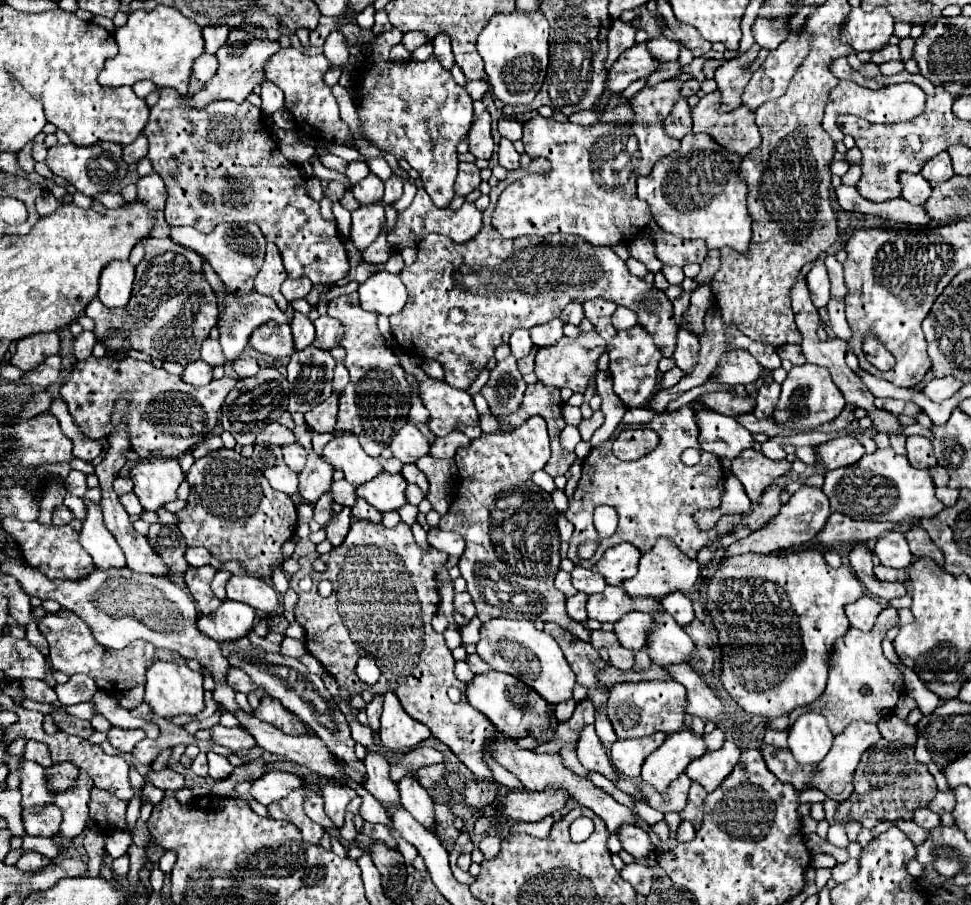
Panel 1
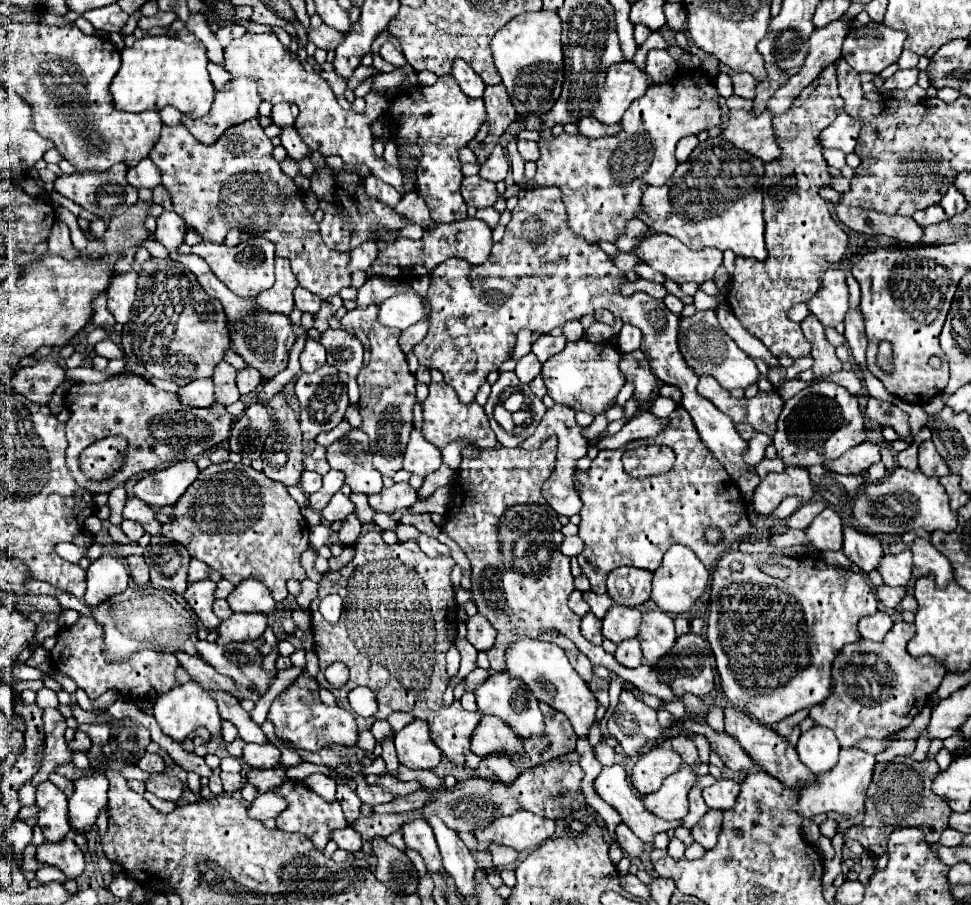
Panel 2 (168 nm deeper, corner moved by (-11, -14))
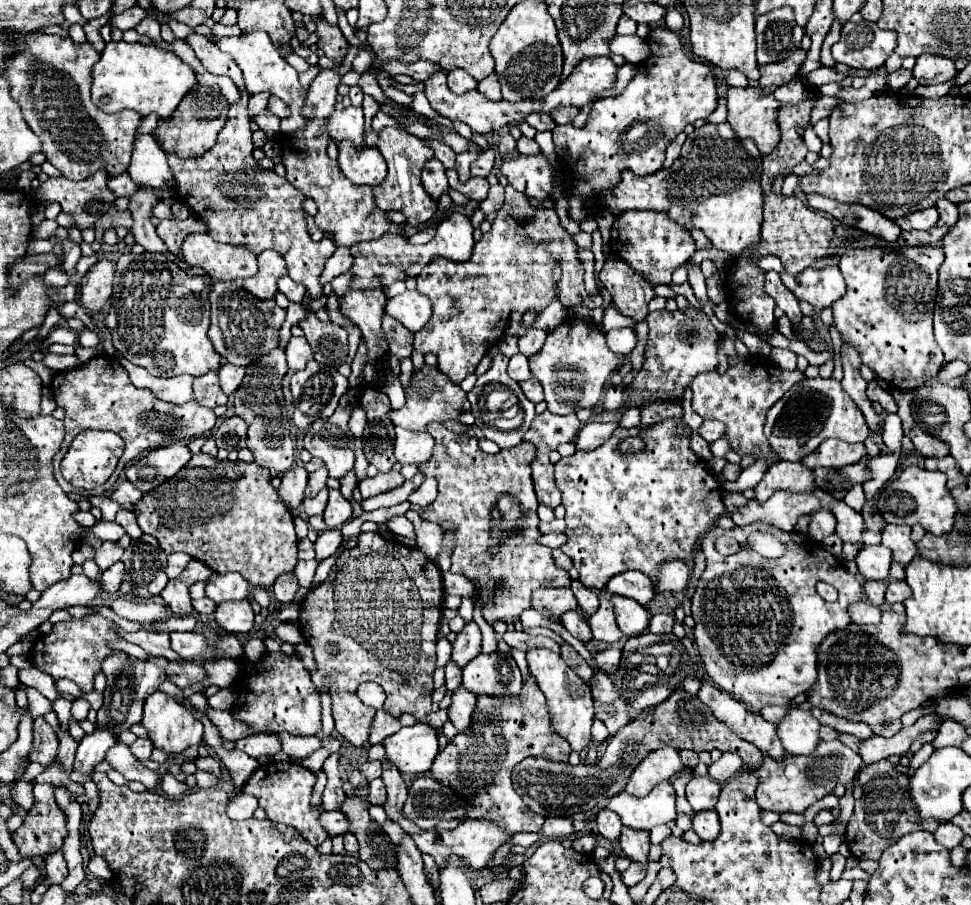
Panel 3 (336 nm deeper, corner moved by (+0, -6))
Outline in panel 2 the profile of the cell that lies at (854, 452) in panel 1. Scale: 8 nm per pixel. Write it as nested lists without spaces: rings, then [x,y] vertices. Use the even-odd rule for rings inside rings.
[[[862,442],[856,448],[848,450],[844,456],[824,462],[824,466],[838,474],[854,474],[856,476],[856,474],[864,474],[876,462],[880,462],[880,448],[872,442]]]

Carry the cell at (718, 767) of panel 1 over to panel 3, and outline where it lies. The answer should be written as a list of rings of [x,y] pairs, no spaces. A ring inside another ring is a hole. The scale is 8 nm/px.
[[[693,776],[687,784],[687,800],[693,812],[713,810],[717,804],[719,792],[721,792],[721,786],[709,776]]]

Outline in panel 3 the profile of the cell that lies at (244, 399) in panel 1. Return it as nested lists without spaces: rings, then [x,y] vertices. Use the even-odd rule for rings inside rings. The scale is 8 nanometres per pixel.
[[[237,416],[221,420],[215,430],[217,448],[225,448],[225,450],[245,448],[245,430],[247,430],[245,422],[241,422],[241,418]]]

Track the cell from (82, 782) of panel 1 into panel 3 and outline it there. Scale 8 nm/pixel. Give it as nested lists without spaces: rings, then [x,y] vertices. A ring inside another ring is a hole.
[[[95,728],[93,734],[85,734],[79,742],[77,754],[75,754],[75,766],[73,770],[79,774],[91,774],[93,766],[103,760],[105,752],[115,744],[115,734],[111,730]]]

